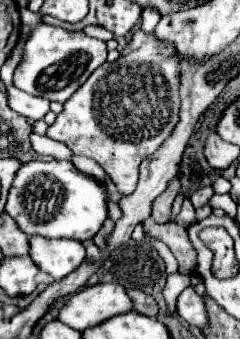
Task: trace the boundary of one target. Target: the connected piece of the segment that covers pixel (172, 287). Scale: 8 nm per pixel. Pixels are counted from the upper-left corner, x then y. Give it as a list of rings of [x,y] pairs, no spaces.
[[[174,273],[168,277],[166,287],[164,287],[164,299],[166,299],[167,313],[169,316],[173,315],[176,311],[176,299],[178,295],[190,285],[190,277],[182,275],[182,273]]]

